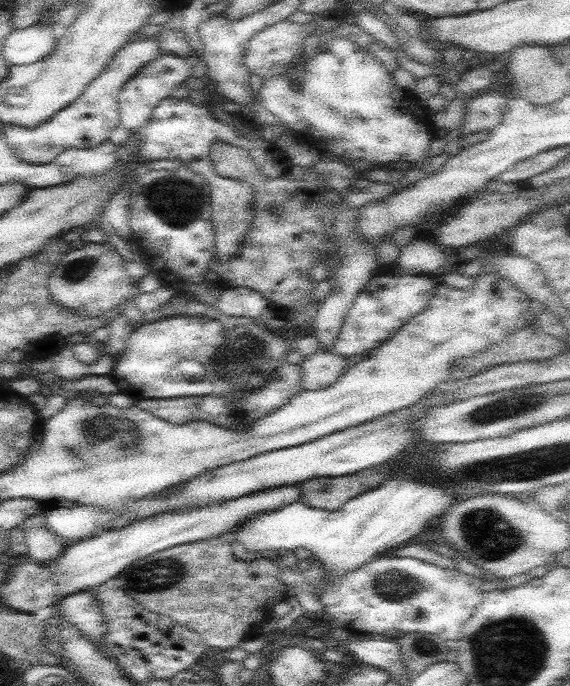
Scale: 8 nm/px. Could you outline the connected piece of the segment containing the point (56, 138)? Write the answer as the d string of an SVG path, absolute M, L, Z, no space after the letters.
M149 37L131 41L123 45L103 67L99 76L87 85L87 88L73 100L68 107L56 112L47 122L35 128L21 128L11 124L3 124L2 131L6 143L13 154L23 162L44 165L51 162L68 148L86 149L95 148L105 142L112 130L120 122L118 109L118 94L121 87L133 76L138 68L146 62L156 59L161 55L156 38Z

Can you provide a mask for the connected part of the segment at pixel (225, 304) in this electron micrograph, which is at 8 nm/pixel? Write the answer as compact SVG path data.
M226 288L215 306L227 316L249 316L255 319L267 307L263 296L251 288Z

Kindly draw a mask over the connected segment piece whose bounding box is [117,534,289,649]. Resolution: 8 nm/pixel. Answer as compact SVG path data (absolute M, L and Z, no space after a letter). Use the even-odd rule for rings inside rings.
M228 534L219 535L212 539L181 543L137 559L117 576L118 587L148 611L168 616L174 623L197 632L209 649L233 649L243 642L242 638L256 622L265 618L266 612L271 612L272 606L285 600L289 588L280 581L276 561L264 557L250 561L236 559L229 543Z

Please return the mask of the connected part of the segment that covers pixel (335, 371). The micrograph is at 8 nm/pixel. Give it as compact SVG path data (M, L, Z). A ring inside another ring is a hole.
M321 351L305 357L301 367L302 390L321 390L333 384L350 366L337 352Z

